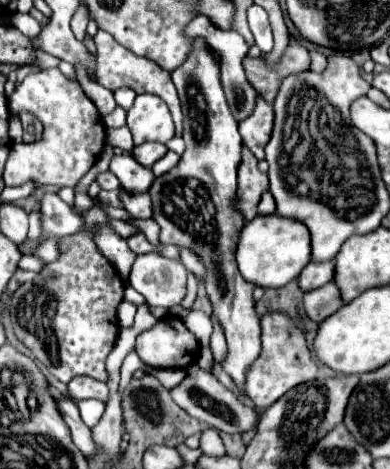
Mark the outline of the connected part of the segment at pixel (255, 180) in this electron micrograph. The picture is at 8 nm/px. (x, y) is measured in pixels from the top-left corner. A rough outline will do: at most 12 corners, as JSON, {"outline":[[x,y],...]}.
{"outline":[[242,145],[238,193],[232,205],[246,221],[268,191],[268,175]]}

